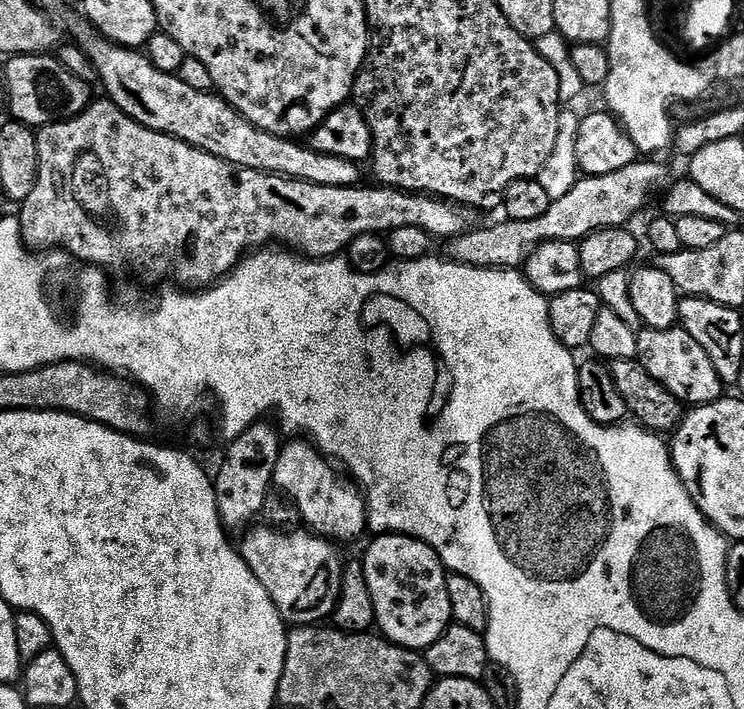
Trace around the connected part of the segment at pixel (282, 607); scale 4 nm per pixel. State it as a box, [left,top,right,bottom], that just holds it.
[238,526,342,626]

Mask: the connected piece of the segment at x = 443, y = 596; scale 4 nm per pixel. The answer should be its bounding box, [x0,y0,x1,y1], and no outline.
[362,534,453,649]

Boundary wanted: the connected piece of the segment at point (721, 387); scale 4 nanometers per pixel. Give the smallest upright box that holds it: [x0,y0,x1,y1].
[636,328,726,406]

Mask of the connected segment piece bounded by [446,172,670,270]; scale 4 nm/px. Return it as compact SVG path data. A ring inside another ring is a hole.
M652 172L648 180L620 179L624 178L580 178L568 194L552 202L542 218L530 218L530 222L505 219L504 224L492 224L489 228L473 227L461 236L453 236L447 241L447 259L453 264L475 268L523 269L528 255L545 240L579 242L600 228L627 225L627 220L638 215L655 192L663 193L670 184L670 179L664 172Z

